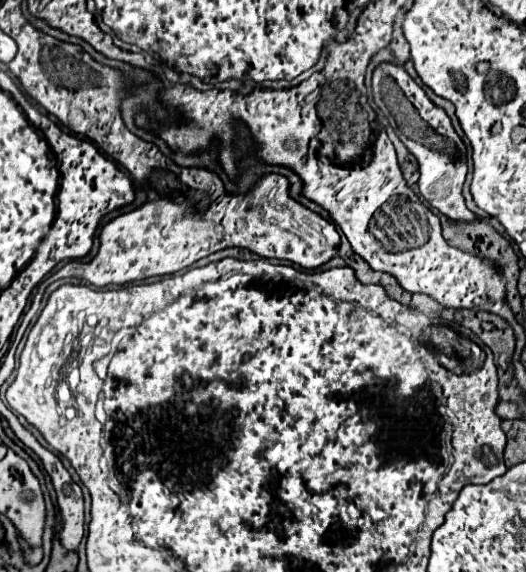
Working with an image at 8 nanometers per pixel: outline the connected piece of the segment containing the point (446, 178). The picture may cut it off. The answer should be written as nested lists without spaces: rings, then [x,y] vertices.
[[[396,131],[400,141],[406,145],[406,149],[416,157],[418,161],[418,169],[420,169],[420,179],[418,179],[418,191],[420,195],[434,207],[438,209],[442,215],[450,217],[450,219],[456,219],[456,221],[464,221],[464,223],[476,223],[478,217],[466,207],[466,201],[464,201],[464,195],[462,195],[462,185],[464,185],[464,177],[466,177],[466,163],[464,159],[460,161],[454,161],[450,159],[448,155],[444,153],[438,153],[438,151],[432,151],[428,147],[424,147],[422,143],[416,143],[408,137],[404,137],[400,131]]]

